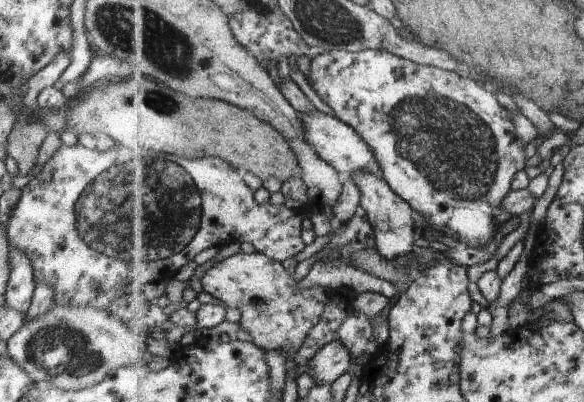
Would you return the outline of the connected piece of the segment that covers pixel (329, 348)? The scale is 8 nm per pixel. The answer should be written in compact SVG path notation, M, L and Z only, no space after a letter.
M333 340L323 345L308 362L308 372L317 385L331 385L349 370L349 350Z

